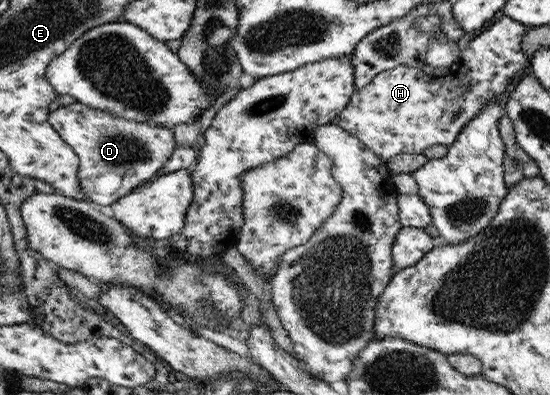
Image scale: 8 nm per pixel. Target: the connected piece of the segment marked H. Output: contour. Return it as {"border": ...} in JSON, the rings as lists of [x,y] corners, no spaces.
{"border":[[[508,16],[489,23],[468,43],[459,59],[452,65],[434,67],[424,63],[419,67],[398,66],[397,68],[377,73],[371,83],[353,93],[349,104],[331,121],[342,129],[362,140],[374,154],[384,161],[398,154],[423,154],[432,145],[452,145],[461,133],[461,129],[477,116],[487,103],[498,99],[510,83],[529,71],[530,60],[521,48],[521,39],[528,25],[522,25]]]}

